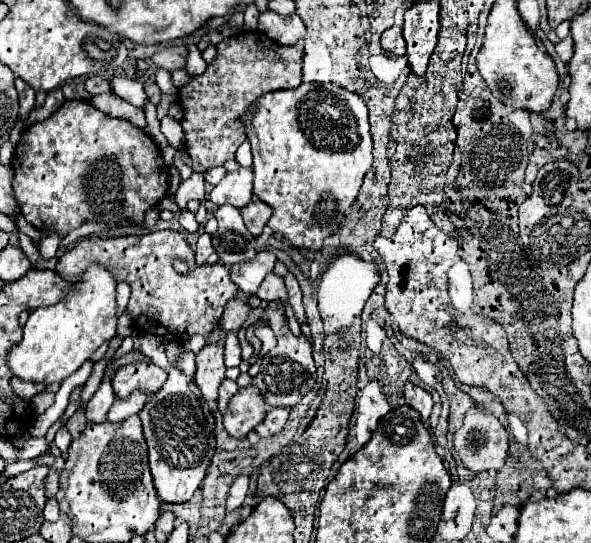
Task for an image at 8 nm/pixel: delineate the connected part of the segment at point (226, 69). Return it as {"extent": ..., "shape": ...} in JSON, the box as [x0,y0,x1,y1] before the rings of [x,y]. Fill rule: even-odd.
{"extent":[178,31,302,173],"shape":[[[260,31],[240,33],[216,45],[218,57],[178,93],[178,101],[184,109],[182,129],[186,151],[192,157],[194,171],[206,173],[234,159],[236,149],[246,139],[242,117],[260,95],[278,89],[294,89],[302,83],[302,47],[302,41],[284,47]]]}

